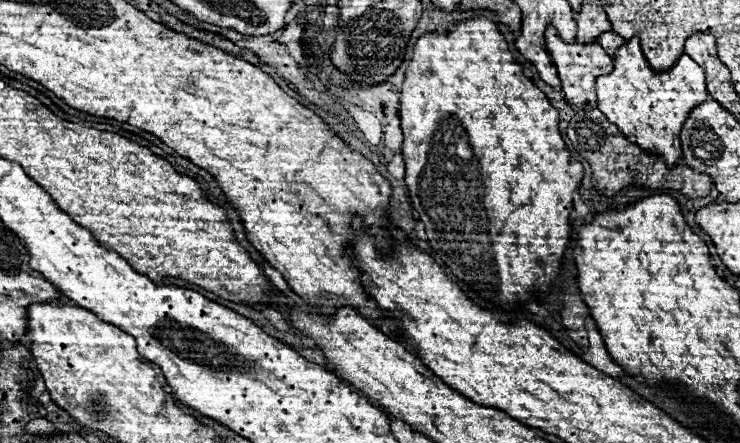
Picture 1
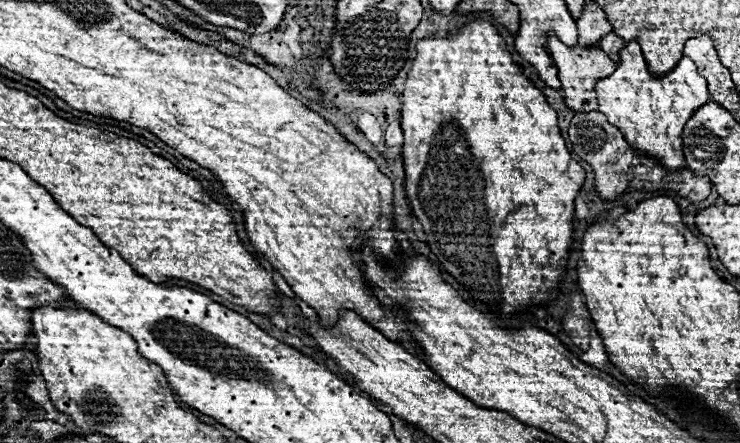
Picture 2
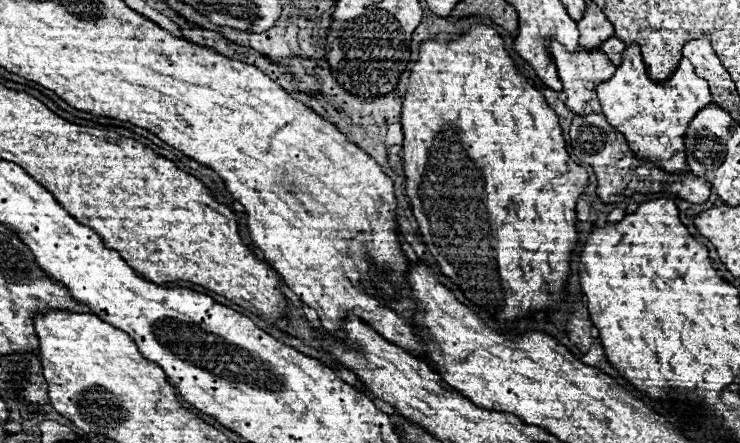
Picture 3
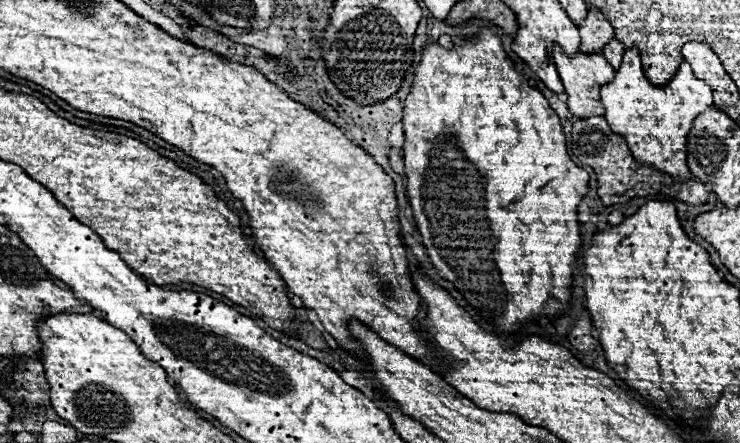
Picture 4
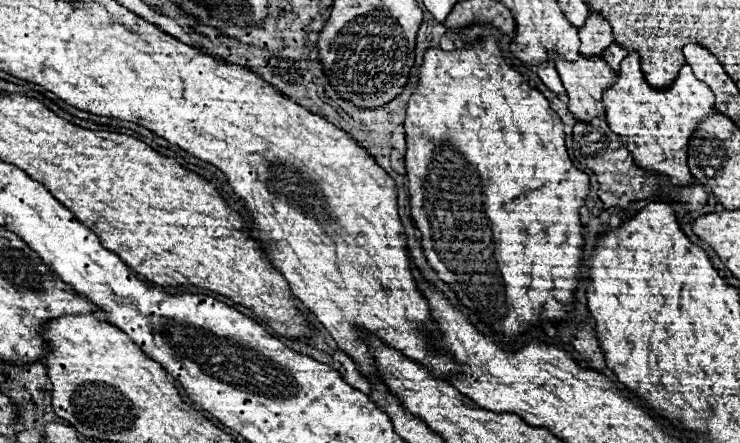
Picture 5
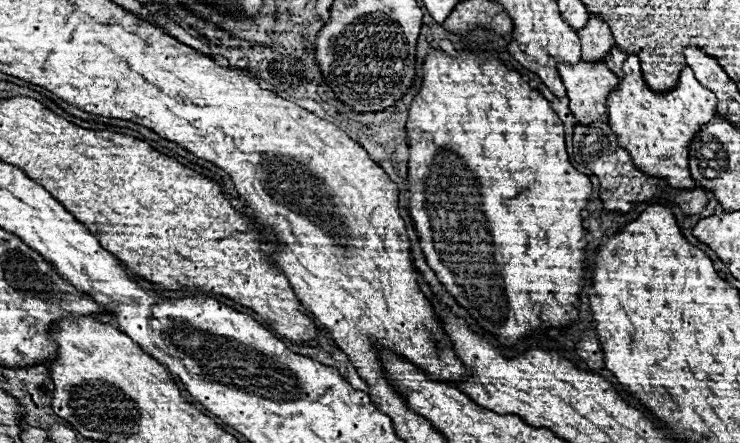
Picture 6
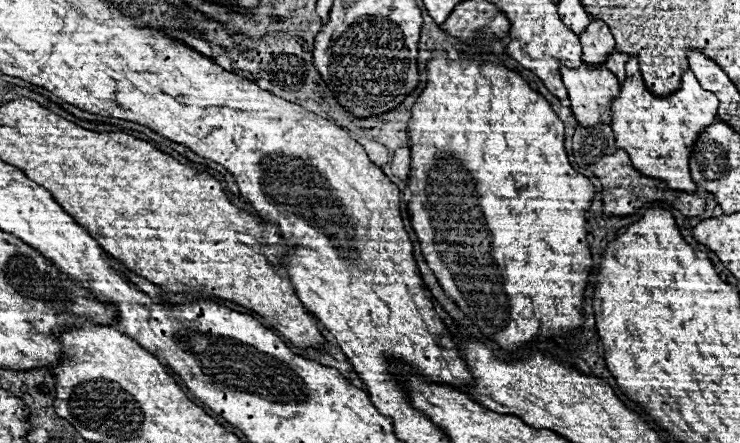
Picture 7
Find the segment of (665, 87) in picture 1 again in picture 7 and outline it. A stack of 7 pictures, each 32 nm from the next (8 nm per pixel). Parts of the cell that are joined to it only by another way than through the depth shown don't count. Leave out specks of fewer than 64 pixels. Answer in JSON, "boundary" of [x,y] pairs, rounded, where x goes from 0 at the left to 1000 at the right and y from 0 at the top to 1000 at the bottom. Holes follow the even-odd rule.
{"boundary":[[[851,131],[846,140],[846,181],[838,194],[838,212],[827,221],[827,293],[832,302],[832,330],[846,339],[857,379],[878,402],[903,411],[911,429],[938,433],[941,415],[930,388],[930,357],[935,325],[951,293],[968,271],[970,221],[951,203],[938,167],[927,158],[922,167],[922,194],[905,217],[884,217],[868,181],[862,135]]]}

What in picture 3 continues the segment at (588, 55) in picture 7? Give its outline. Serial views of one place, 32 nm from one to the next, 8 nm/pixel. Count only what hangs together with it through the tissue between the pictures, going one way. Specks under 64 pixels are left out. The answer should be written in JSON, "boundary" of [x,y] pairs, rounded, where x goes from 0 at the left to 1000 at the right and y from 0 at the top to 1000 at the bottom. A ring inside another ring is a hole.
{"boundary":[[[800,5],[792,9],[792,27],[781,50],[784,68],[784,104],[786,108],[811,108],[814,95],[830,77],[827,54],[819,45],[816,27]]]}

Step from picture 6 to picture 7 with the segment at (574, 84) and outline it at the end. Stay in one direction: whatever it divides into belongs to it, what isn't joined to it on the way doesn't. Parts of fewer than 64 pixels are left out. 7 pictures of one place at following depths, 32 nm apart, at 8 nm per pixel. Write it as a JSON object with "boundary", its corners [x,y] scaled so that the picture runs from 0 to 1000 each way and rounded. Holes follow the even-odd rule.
{"boundary":[[[816,144],[781,153],[757,149],[762,194],[768,199],[770,244],[786,284],[803,284],[808,275],[824,280],[824,226],[835,212],[835,176],[819,158]]]}

